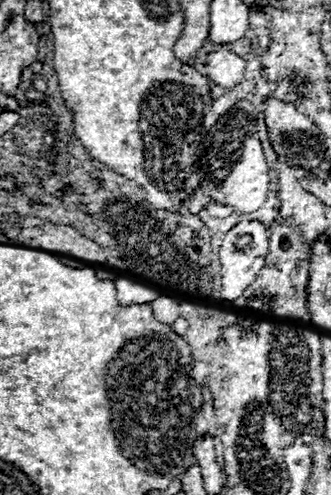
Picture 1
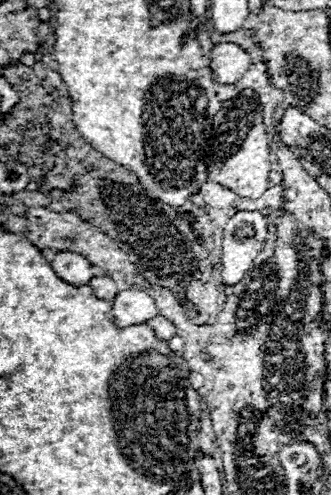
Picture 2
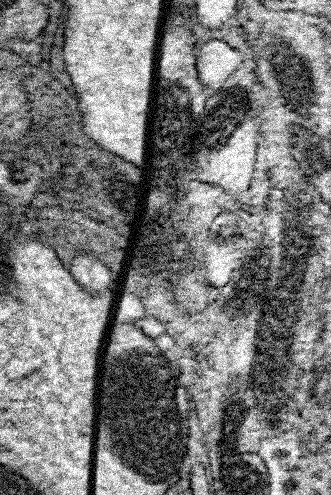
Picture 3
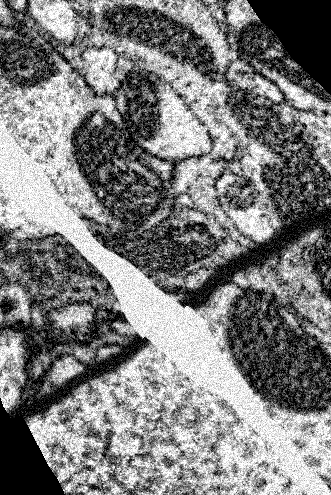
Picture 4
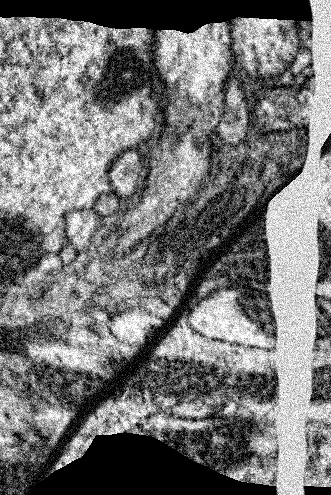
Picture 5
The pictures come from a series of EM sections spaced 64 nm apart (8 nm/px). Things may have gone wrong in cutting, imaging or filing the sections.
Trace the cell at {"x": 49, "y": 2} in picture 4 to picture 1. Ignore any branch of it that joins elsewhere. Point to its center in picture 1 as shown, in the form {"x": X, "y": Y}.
{"x": 229, "y": 16}

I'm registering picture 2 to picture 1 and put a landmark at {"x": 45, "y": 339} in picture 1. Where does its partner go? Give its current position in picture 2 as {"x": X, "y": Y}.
{"x": 42, "y": 349}

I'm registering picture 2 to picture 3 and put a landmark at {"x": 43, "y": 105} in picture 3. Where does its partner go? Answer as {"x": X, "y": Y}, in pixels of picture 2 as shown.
{"x": 36, "y": 104}

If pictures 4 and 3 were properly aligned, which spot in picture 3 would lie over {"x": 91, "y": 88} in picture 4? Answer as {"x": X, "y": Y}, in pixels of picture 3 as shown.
{"x": 195, "y": 71}

